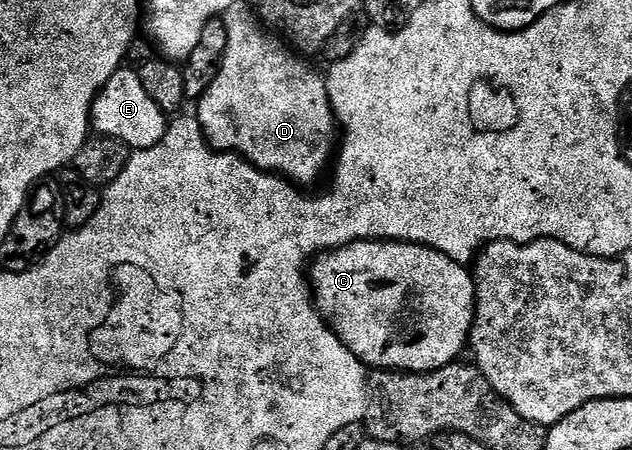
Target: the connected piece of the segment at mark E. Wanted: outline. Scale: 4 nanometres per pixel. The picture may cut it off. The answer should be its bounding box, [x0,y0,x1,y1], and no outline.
[91,69,166,151]

